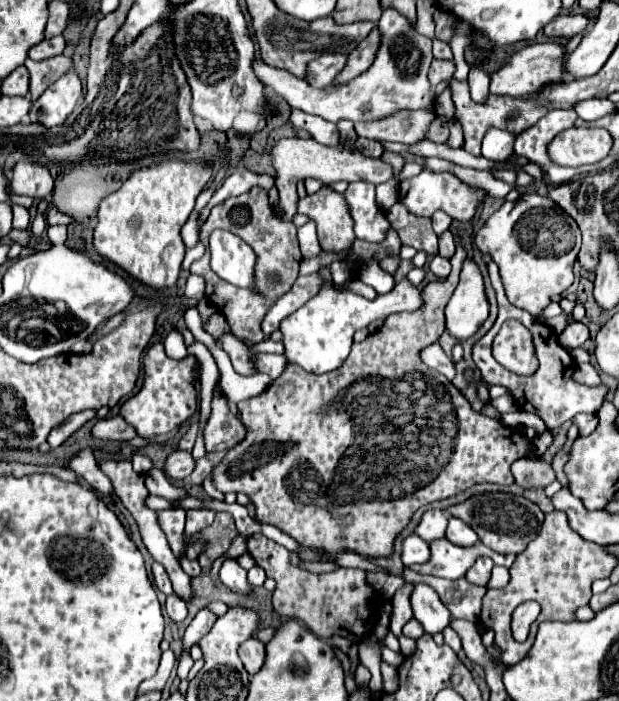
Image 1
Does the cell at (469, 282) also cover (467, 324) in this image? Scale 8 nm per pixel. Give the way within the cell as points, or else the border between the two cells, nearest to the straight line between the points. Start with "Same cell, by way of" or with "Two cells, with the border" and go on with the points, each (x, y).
Same cell, by way of (470, 303)

